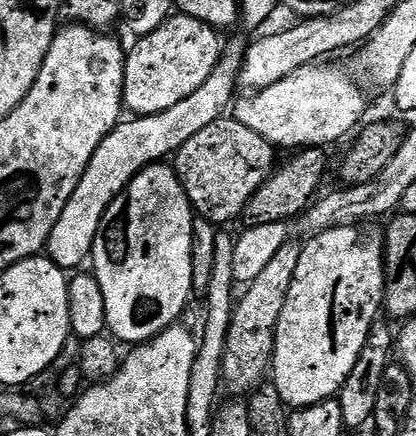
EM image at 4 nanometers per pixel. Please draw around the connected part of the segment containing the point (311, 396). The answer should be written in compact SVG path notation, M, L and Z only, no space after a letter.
M379 225L334 227L312 235L303 243L297 271L293 273L293 285L289 285L289 297L285 297L285 309L281 309L275 330L273 382L288 408L308 407L336 398L349 373L353 373L353 365L357 365L361 349L365 349L369 329L380 318L384 306L383 290L387 284L387 264L385 231L382 226L375 226Z

